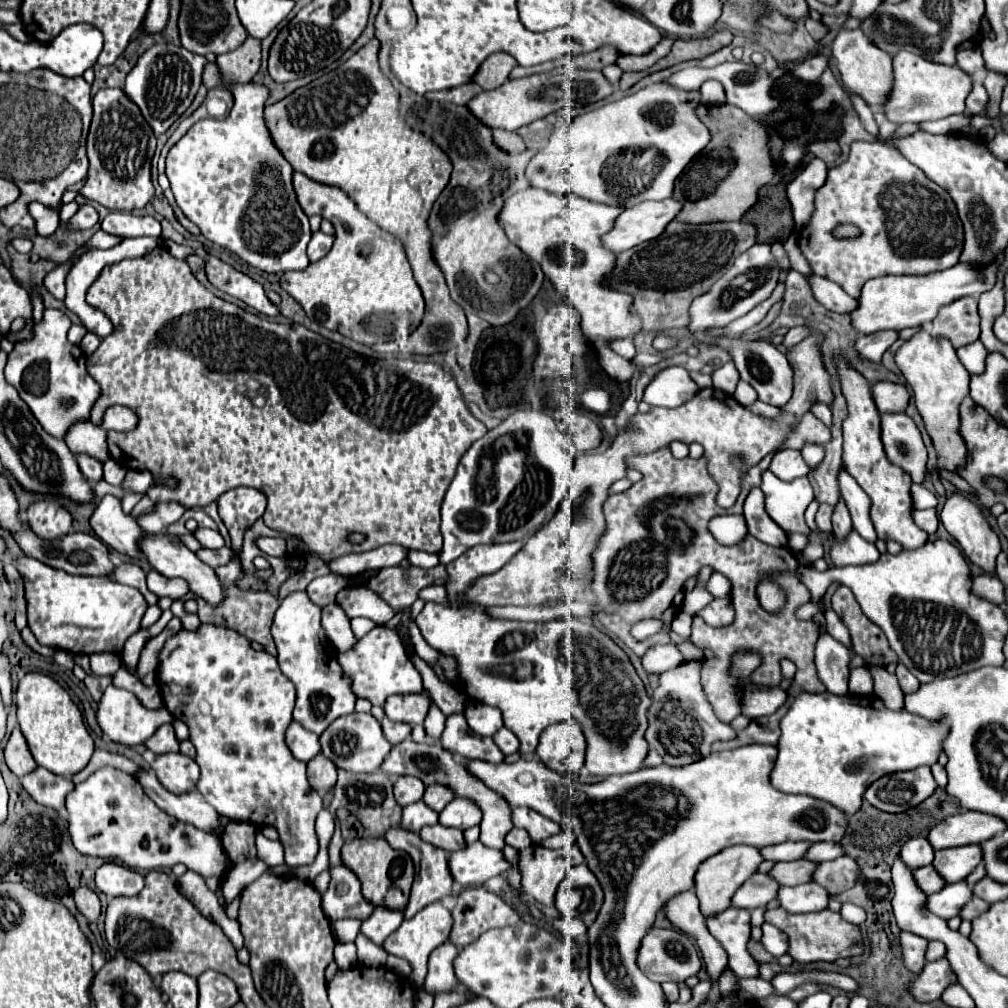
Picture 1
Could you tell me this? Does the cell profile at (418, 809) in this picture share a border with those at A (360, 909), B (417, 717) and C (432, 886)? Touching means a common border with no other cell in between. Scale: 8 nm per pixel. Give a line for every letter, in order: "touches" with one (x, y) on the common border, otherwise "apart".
A: apart
B: apart
C: touches (407, 830)

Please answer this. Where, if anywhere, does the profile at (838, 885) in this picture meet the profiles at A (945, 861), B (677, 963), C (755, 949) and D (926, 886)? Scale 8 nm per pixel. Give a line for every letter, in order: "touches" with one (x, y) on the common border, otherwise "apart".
A: apart
B: apart
C: apart
D: apart

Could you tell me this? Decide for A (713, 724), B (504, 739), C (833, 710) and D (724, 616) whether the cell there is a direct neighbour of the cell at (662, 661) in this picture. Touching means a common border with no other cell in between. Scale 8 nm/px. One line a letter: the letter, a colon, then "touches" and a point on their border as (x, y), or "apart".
A: touches (671, 669)
B: apart
C: apart
D: apart

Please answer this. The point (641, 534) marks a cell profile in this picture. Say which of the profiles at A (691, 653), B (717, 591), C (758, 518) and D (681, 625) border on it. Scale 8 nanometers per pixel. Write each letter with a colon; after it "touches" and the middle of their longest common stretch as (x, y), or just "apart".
A: touches (695, 645)
B: touches (726, 578)
C: touches (766, 543)
D: touches (690, 626)

